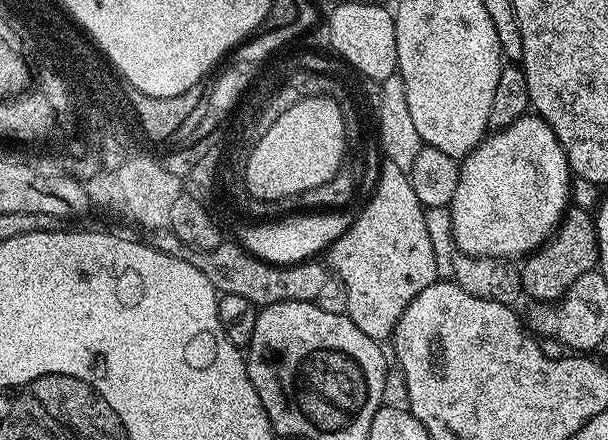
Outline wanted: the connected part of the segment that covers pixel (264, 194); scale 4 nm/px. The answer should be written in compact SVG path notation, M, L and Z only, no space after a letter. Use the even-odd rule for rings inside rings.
M302 97L290 107L290 111L282 111L266 135L262 135L248 155L244 165L243 188L252 201L273 201L297 197L302 191L310 191L310 187L318 187L335 175L340 166L345 164L344 125L339 105L332 97Z

